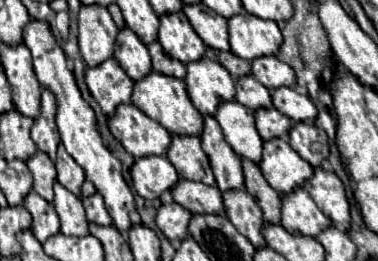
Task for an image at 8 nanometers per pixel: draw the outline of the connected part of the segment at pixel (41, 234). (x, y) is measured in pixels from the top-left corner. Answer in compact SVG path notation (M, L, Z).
M29 192L23 206L33 216L31 232L39 242L45 242L49 236L55 236L59 232L59 218L55 208L49 202L45 202L41 196L37 196L35 192Z

